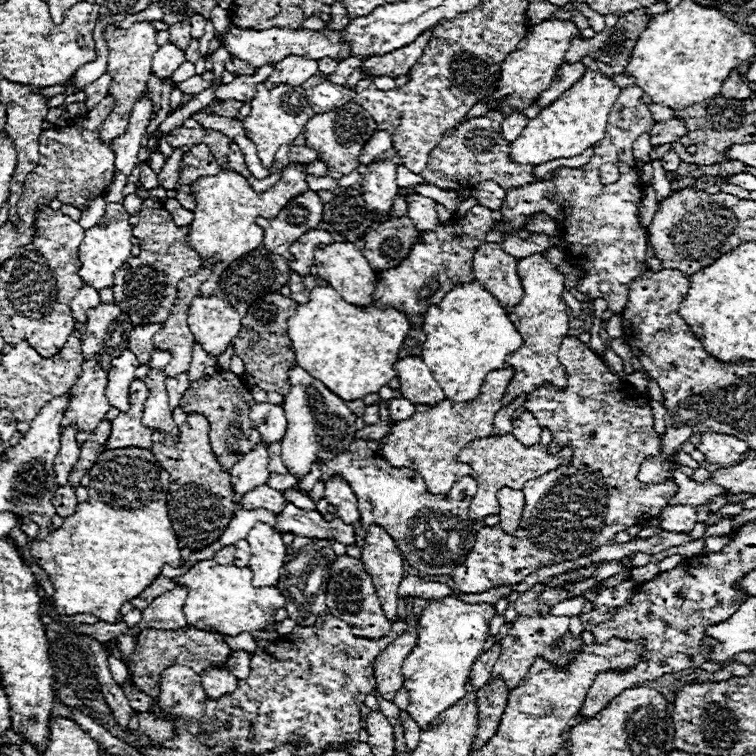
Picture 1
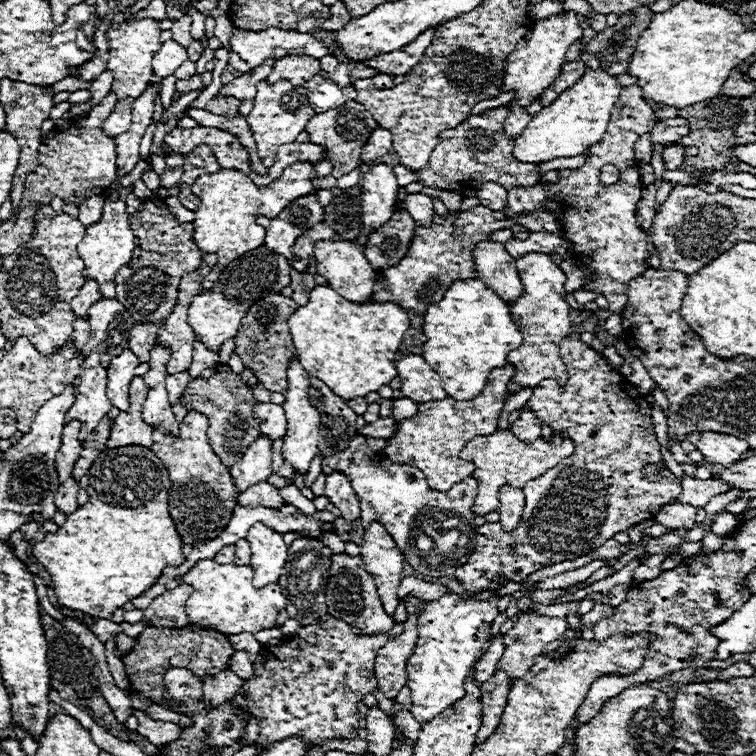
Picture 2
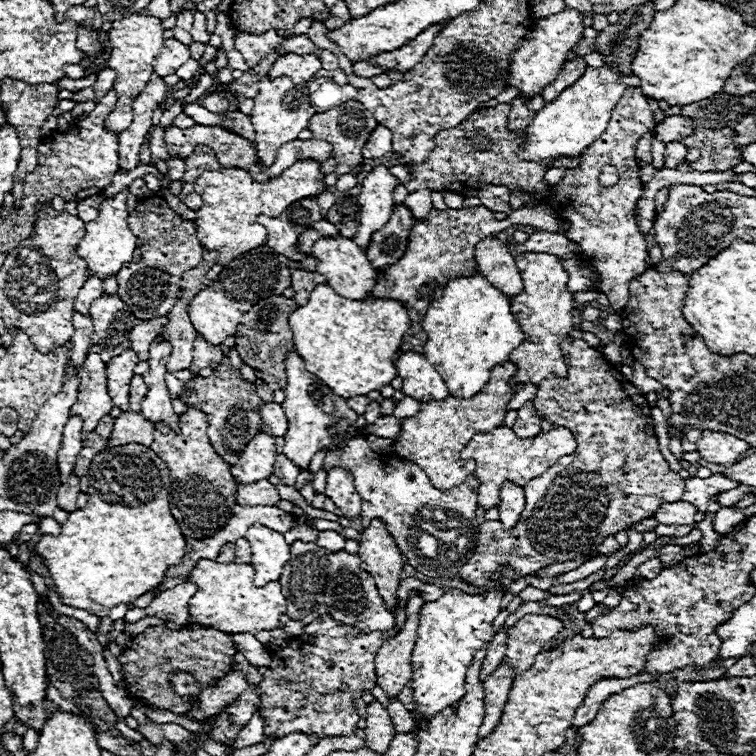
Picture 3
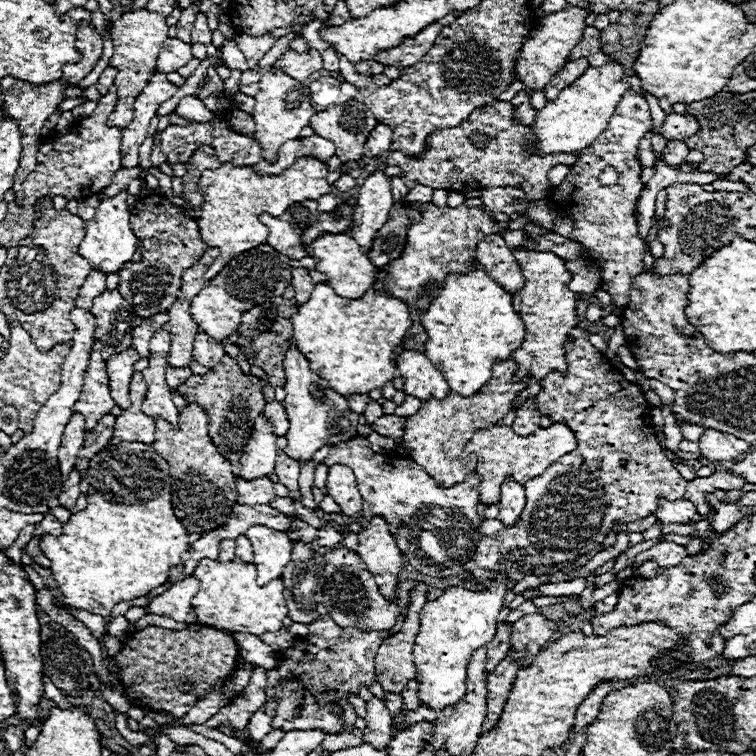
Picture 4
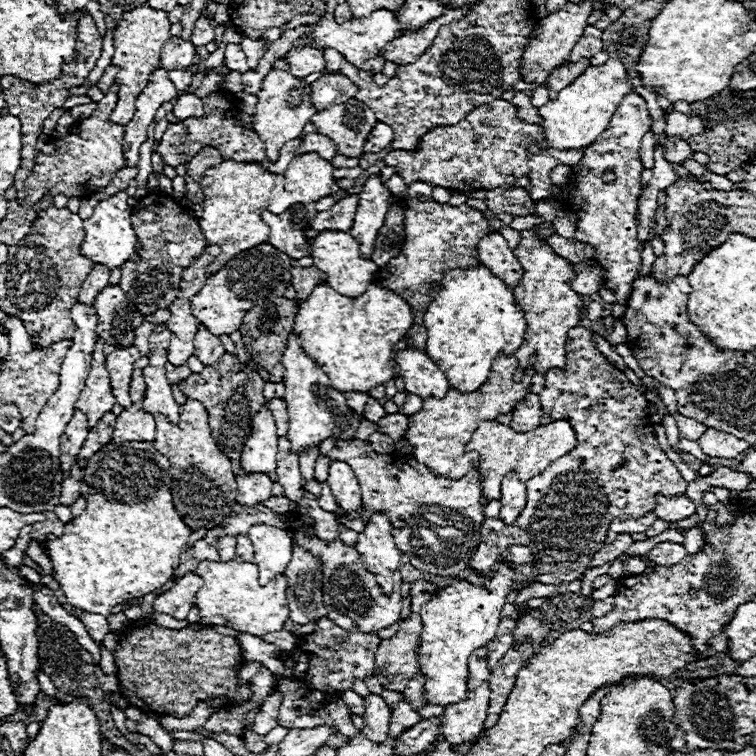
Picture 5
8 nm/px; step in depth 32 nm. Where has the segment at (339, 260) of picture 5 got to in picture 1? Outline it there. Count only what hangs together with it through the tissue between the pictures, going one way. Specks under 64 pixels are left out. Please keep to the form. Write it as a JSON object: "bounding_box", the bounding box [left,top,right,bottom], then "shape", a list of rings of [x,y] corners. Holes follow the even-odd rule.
{"bounding_box":[316,242,376,308],"shape":[[[336,242],[324,248],[318,248],[316,252],[316,268],[318,276],[326,280],[348,304],[354,304],[358,308],[368,308],[374,304],[374,288],[376,288],[376,272],[370,268],[368,260],[362,256],[362,252],[352,242]]]}

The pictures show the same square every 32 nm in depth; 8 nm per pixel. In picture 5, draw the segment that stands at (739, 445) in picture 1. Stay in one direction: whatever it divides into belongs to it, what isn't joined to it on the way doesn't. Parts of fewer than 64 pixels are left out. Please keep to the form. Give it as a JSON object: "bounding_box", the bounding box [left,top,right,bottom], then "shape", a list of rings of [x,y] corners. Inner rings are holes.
{"bounding_box":[698,428,750,460],"shape":[[[708,428],[698,438],[698,444],[700,444],[700,448],[706,456],[726,458],[726,460],[738,458],[738,454],[742,454],[750,448],[750,444],[746,440],[740,440],[732,434],[726,434],[726,432],[720,432],[720,430],[714,430],[714,428]]]}

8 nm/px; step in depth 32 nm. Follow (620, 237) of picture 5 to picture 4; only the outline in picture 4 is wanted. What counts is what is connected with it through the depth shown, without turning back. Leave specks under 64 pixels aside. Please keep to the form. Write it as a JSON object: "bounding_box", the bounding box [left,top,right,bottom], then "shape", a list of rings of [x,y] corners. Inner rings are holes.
{"bounding_box":[548,88,654,308],"shape":[[[632,88],[622,96],[610,124],[602,136],[590,148],[580,152],[580,160],[570,168],[564,182],[548,194],[548,202],[574,220],[574,230],[570,240],[582,244],[590,254],[586,256],[602,272],[600,288],[612,296],[612,306],[622,308],[628,304],[630,284],[634,276],[644,272],[644,252],[648,250],[646,240],[638,234],[636,224],[636,202],[644,184],[640,182],[640,162],[638,162],[638,142],[654,126],[646,98]],[[614,166],[620,180],[614,186],[602,186],[598,176],[602,168]]]}

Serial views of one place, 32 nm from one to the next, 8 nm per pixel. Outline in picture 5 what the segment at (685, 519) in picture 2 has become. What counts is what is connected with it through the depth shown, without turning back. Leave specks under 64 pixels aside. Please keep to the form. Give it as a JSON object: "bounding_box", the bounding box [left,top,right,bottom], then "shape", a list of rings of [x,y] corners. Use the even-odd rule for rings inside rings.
{"bounding_box":[654,496,696,522],"shape":[[[656,496],[656,502],[658,502],[658,508],[654,510],[654,514],[664,522],[680,522],[696,514],[694,502],[688,500],[686,496],[678,496],[678,498]]]}

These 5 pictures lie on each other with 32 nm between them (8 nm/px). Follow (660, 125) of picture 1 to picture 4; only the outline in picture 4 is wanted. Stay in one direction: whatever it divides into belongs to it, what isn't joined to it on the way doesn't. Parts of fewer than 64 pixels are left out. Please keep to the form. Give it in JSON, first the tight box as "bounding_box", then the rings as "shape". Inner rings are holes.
{"bounding_box":[660,114,698,140],"shape":[[[668,114],[660,128],[660,134],[666,140],[686,140],[694,132],[698,132],[698,122],[686,114]]]}

